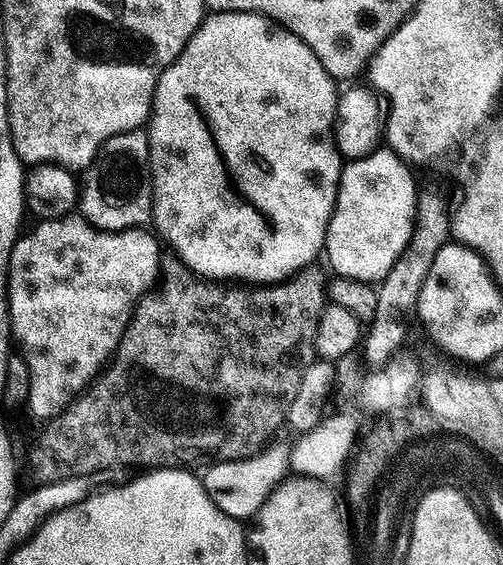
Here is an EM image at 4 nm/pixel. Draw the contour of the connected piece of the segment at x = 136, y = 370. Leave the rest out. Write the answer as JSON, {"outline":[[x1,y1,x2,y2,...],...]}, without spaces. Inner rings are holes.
{"outline":[[169,255,170,257,163,256,160,261,160,280,157,282,155,288,151,289,149,293,142,296,137,305,134,307,134,314,130,316,130,322,126,324,126,330,122,336,122,342,118,344,117,349,114,350,112,360,99,372,98,376,92,381,85,393,81,393,75,401,69,405,60,416,47,420,46,425,42,429,42,434,34,441,34,446,30,449,30,469,34,472,34,477,38,485,46,485,52,483,59,483,64,479,70,479,73,476,88,475,90,472,102,471,105,468,122,469,126,465,148,465,144,467,194,467,197,461,206,461,205,463,214,463,220,461,236,461,244,460,259,451,267,448,270,436,277,431,278,428,283,428,286,420,286,413,290,409,292,399,296,399,296,390,300,388,300,379,304,379,304,371,316,359,314,351,314,340,316,339,316,323,320,319,323,309,328,304,326,295,326,282,328,280,327,274,322,274,318,270,317,264,308,265,306,268,301,269,299,273,295,273,293,277,288,277,284,281,278,282,277,285,268,285,265,287,227,287,225,284,217,281,211,281,205,277,199,277,197,273,192,272,190,268,185,265,176,255]]}

